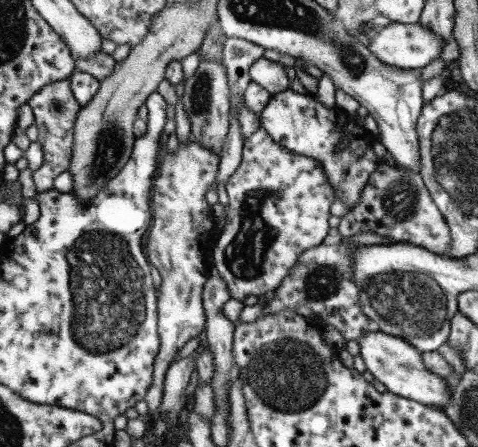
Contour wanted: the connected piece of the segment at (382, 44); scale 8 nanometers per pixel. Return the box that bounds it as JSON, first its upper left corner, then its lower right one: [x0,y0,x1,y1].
[365,22,445,69]

